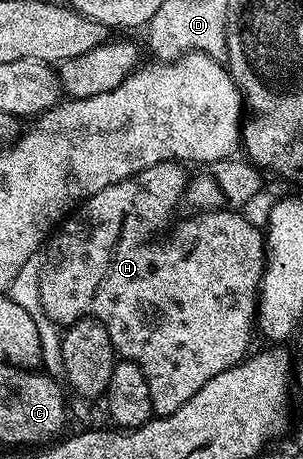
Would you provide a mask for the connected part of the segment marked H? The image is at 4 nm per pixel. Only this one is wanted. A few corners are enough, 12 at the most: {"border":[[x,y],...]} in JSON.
{"border":[[186,168],[105,193],[125,211],[79,316],[65,273],[40,314],[99,320],[157,417],[246,358],[262,228],[190,214]]}

